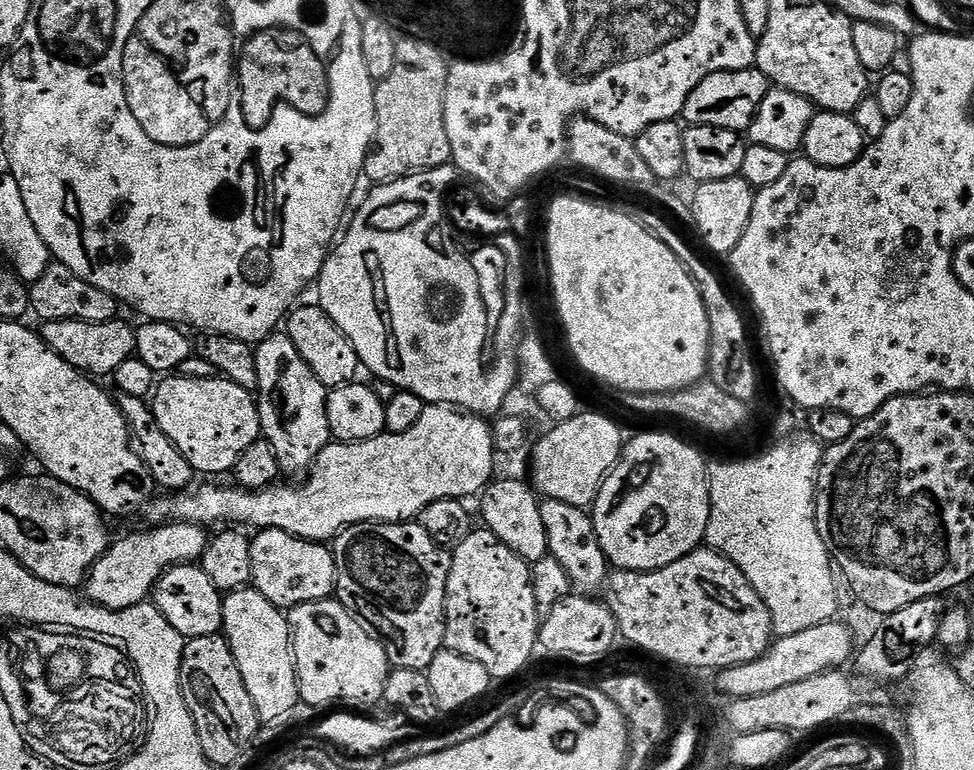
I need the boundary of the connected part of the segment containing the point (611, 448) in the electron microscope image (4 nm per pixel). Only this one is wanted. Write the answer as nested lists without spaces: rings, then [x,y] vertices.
[[[581,410],[574,418],[559,421],[531,449],[532,480],[535,491],[541,497],[566,502],[570,506],[591,509],[596,503],[604,479],[620,461],[626,436],[608,416],[600,412]]]

